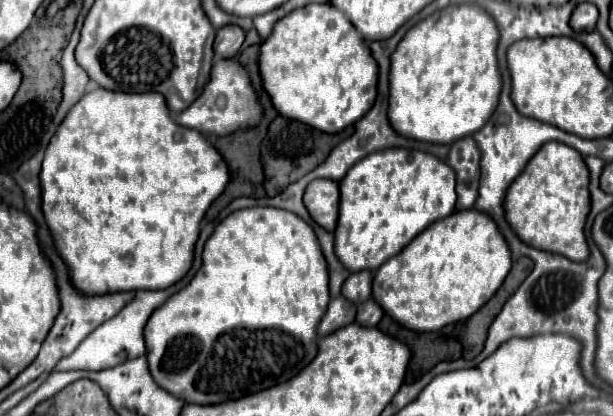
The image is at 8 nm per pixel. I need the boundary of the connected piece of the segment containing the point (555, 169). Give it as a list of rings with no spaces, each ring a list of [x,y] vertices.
[[[556,141],[546,143],[506,193],[506,217],[518,237],[536,249],[552,251],[572,261],[586,261],[590,255],[584,235],[590,209],[588,177],[586,161],[576,149]]]

